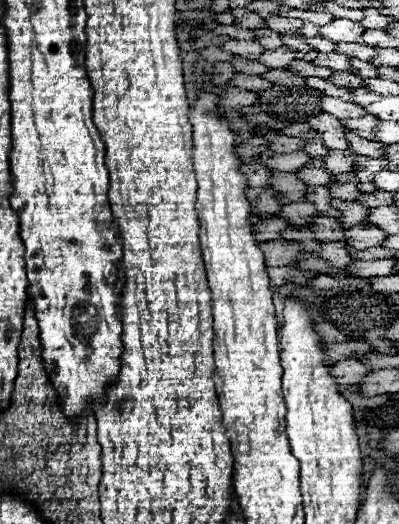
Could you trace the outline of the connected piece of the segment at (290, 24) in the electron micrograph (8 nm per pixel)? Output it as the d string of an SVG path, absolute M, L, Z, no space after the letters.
M272 16L266 20L268 22L268 28L274 30L274 32L296 32L304 26L304 20L298 20L298 18L284 18L284 16Z

